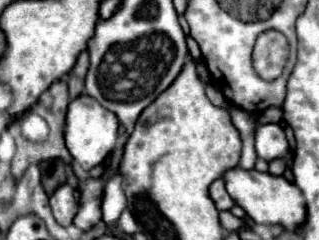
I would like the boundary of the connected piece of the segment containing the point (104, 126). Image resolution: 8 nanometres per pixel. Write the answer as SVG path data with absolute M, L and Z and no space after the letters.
M81 94L69 102L67 118L65 118L65 130L63 130L65 144L67 144L67 150L73 156L73 160L85 172L89 172L97 164L103 164L103 160L107 158L107 154L115 146L117 130L119 130L119 120L115 118L115 114L111 114L107 108L99 106L99 102L95 102L95 98Z

